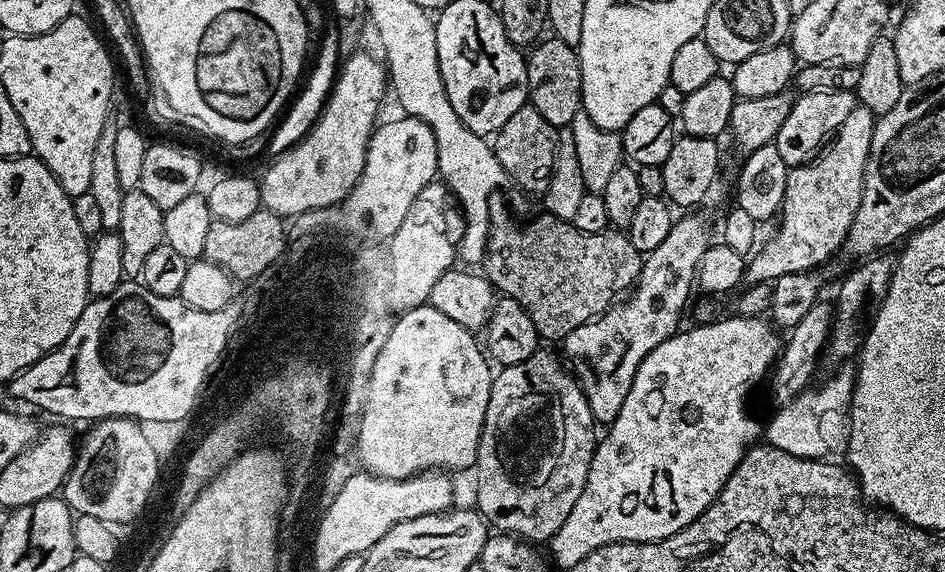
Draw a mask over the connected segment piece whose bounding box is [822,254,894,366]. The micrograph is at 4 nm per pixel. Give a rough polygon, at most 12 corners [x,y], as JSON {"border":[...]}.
{"border":[[873,254],[840,284],[823,363],[864,345],[890,290],[893,257]]}

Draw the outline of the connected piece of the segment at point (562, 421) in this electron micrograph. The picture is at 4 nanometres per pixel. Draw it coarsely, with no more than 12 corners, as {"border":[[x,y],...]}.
{"border":[[538,350],[493,375],[476,501],[548,542],[598,443],[580,381]]}

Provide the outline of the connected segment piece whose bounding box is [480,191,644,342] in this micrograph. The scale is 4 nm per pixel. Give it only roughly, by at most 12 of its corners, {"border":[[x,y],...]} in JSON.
{"border":[[487,203],[480,270],[563,341],[639,279],[614,228]]}

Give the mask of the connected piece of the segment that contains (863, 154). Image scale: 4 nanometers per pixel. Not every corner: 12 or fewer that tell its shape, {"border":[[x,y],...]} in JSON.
{"border":[[866,107],[789,171],[753,285],[819,269],[848,237],[877,117]]}

